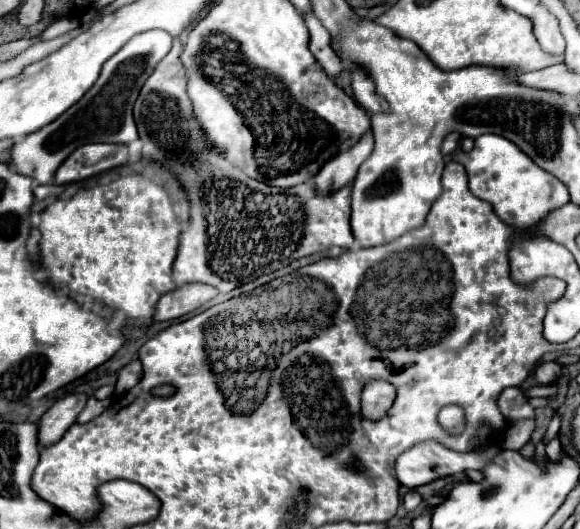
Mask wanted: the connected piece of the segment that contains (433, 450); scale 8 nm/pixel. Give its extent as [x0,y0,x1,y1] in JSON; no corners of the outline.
[395,440,499,488]

